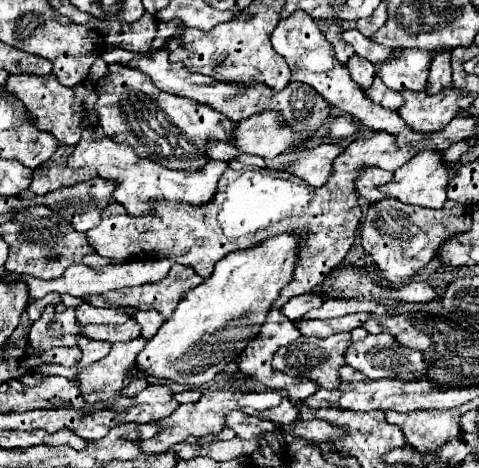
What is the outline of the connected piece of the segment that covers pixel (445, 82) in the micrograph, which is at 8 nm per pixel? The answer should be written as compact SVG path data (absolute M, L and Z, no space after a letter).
M436 52L430 68L430 80L428 80L428 94L442 92L444 88L452 86L452 66L450 66L450 52Z

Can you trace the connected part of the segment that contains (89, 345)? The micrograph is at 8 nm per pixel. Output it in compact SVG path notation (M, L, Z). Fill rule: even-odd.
M76 336L76 340L70 342L70 344L76 344L76 346L80 346L80 350L82 350L80 368L86 368L86 366L92 364L94 360L100 360L100 358L108 356L108 352L110 352L110 344L108 344L108 342L90 340L90 338L86 338L86 336Z

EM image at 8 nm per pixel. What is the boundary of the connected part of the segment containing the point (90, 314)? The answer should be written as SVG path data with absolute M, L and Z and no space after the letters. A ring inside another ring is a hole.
M80 304L76 308L76 320L80 326L88 324L124 324L128 316L118 312L116 308L96 308L90 304Z

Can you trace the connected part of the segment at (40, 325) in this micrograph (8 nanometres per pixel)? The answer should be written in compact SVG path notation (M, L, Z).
M48 306L42 313L42 318L32 324L32 330L30 330L28 338L30 338L30 342L32 342L32 346L34 346L36 350L48 350L48 348L62 346L62 342L64 342L62 336L52 336L52 334L48 334L48 330L46 330L48 319L53 319L54 315L55 306Z

